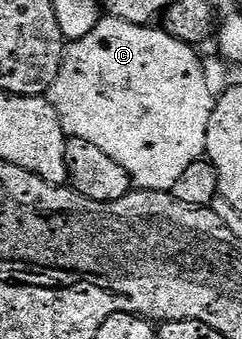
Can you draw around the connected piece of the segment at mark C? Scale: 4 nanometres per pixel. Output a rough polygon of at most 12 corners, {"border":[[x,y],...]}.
{"border":[[104,17],[48,98],[62,132],[171,192],[206,154],[193,46]]}

